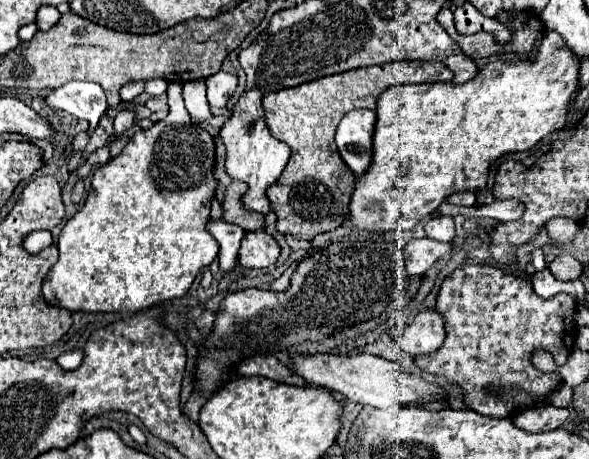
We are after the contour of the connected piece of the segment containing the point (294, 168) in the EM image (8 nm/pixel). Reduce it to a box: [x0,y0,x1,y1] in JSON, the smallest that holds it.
[263,62,453,240]

